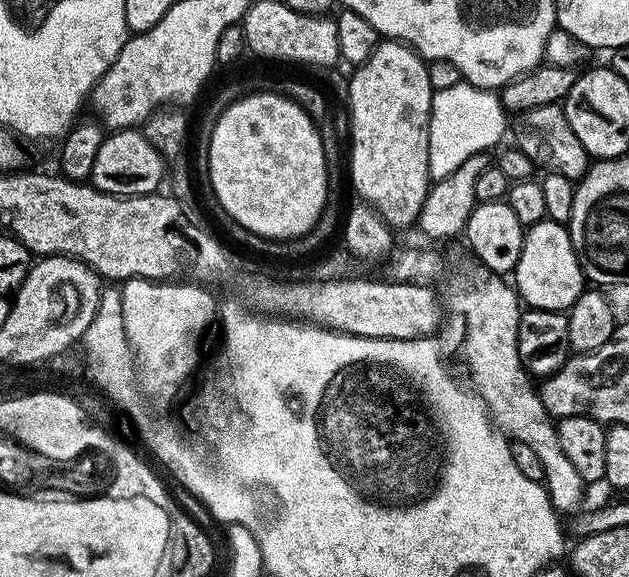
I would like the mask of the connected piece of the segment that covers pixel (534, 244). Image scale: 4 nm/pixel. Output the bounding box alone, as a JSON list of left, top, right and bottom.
[512,220,584,311]

